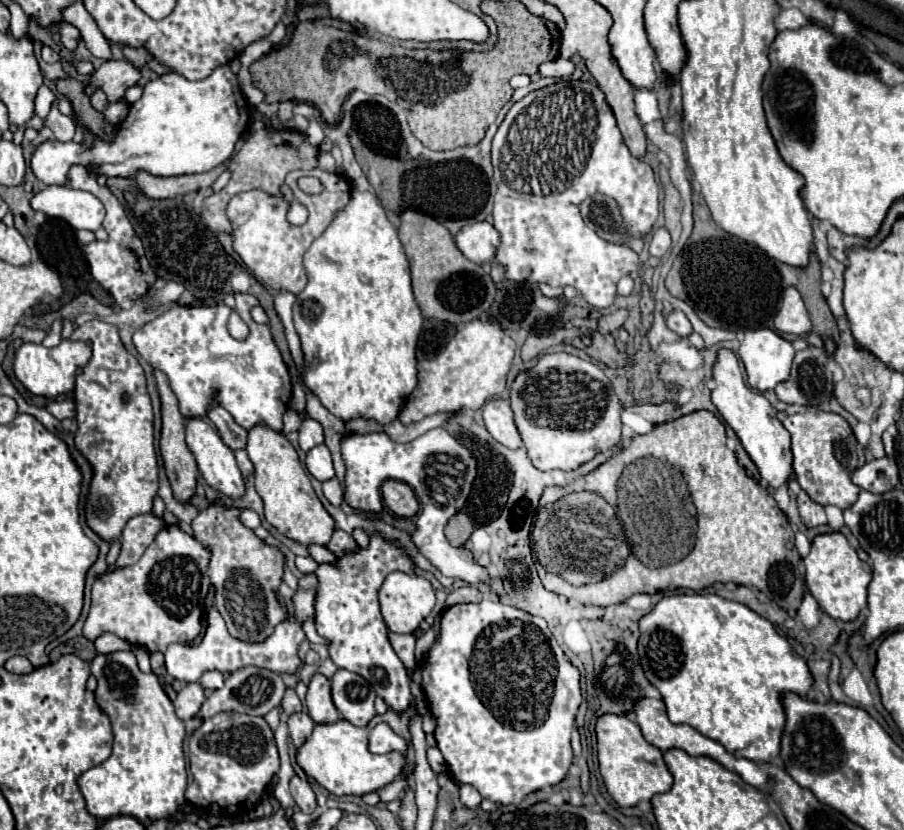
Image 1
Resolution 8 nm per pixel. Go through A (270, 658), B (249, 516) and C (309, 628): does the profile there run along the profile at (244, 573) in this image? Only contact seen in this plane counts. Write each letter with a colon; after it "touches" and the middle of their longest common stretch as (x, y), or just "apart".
A: touches (240, 638)
B: touches (244, 524)
C: apart

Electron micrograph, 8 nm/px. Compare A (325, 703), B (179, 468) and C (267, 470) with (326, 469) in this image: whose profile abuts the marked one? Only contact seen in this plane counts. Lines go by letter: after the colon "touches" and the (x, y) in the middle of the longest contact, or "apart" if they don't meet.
A: apart
B: apart
C: touches (306, 469)

